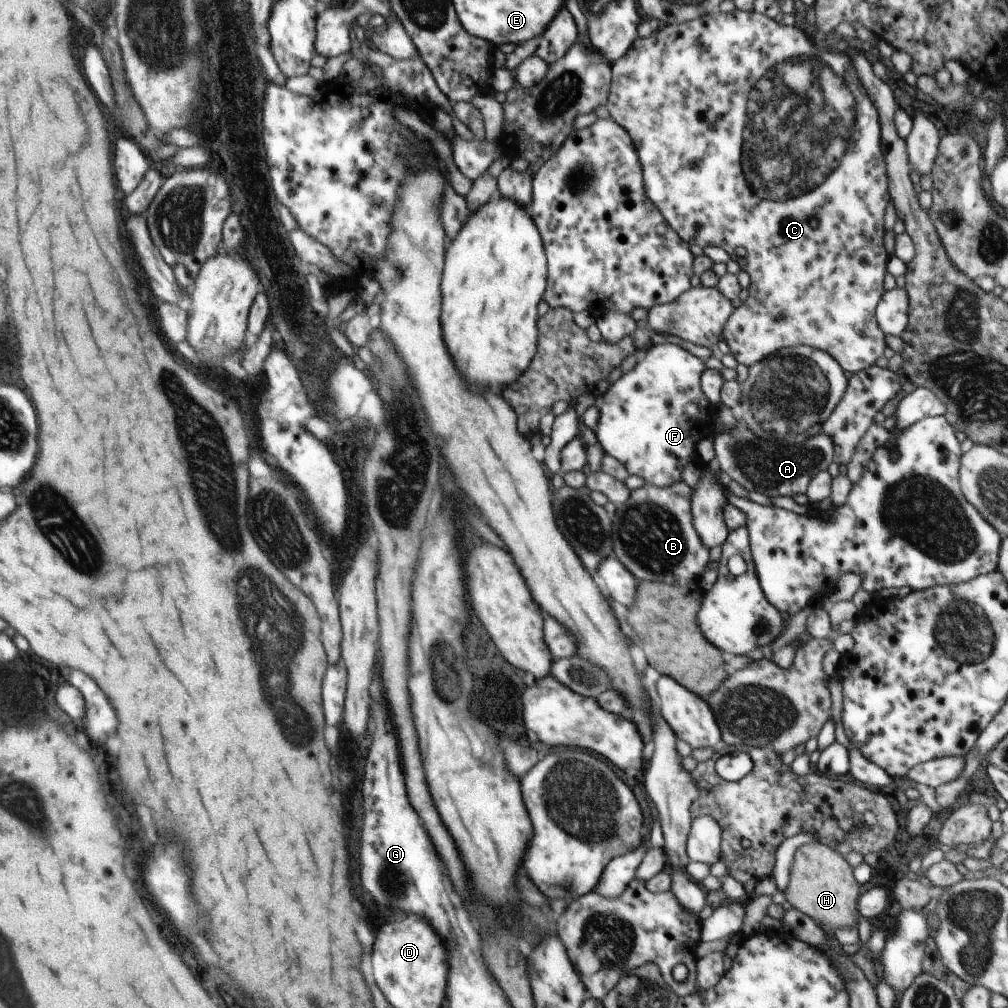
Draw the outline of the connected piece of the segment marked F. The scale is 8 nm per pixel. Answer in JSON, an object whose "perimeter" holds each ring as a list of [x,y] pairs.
{"perimeter":[[[671,343],[652,344],[646,351],[646,358],[612,383],[602,396],[598,407],[600,417],[596,426],[596,438],[606,454],[613,456],[626,466],[629,475],[636,474],[644,482],[666,488],[680,482],[682,470],[691,462],[696,444],[706,437],[714,437],[714,420],[717,407],[712,407],[701,389],[701,376],[705,365],[681,346]]]}

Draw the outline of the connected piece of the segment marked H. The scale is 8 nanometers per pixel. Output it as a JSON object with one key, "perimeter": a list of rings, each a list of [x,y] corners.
{"perimeter":[[[816,840],[797,848],[790,867],[790,881],[783,892],[785,900],[829,933],[842,928],[857,928],[862,917],[858,912],[859,892],[860,884],[844,855]]]}

